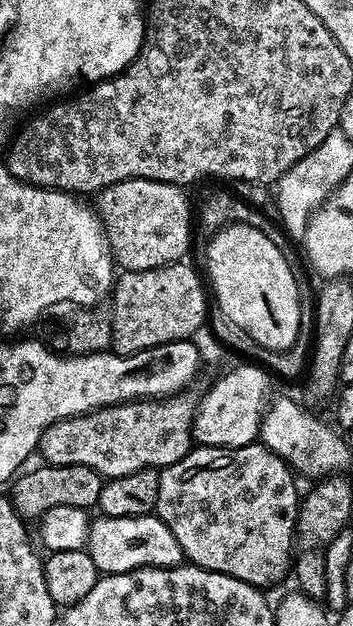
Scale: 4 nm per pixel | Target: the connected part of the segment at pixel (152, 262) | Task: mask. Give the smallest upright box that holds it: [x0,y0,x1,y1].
[94,180,194,272]

